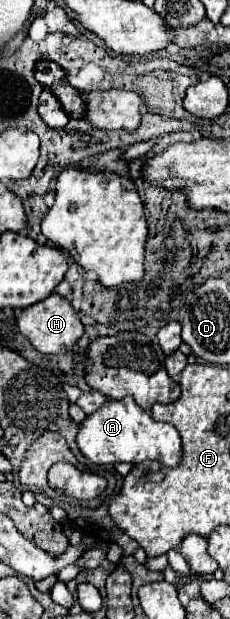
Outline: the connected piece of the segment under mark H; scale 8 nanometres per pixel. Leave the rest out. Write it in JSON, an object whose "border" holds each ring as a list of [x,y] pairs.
{"border":[[[51,294],[43,302],[23,308],[21,314],[17,316],[17,328],[33,344],[33,348],[39,350],[41,354],[69,352],[75,346],[75,342],[83,336],[83,324],[79,320],[79,314],[59,294]]]}

